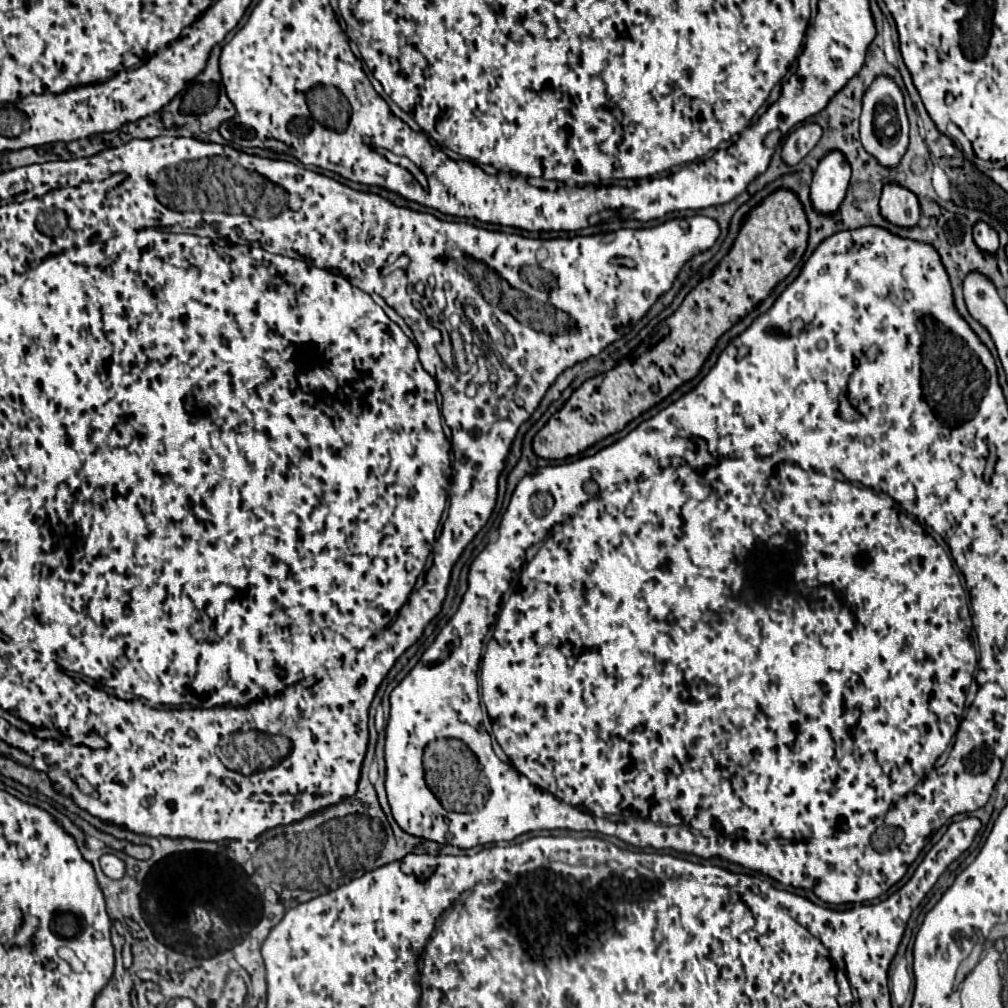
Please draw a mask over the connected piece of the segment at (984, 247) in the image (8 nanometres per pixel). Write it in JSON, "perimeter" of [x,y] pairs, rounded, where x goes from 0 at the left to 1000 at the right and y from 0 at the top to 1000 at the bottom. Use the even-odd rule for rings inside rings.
{"perimeter":[[[969,220],[965,226],[965,238],[969,240],[969,246],[979,252],[989,252],[991,248],[991,236],[985,226],[981,226],[977,220]]]}

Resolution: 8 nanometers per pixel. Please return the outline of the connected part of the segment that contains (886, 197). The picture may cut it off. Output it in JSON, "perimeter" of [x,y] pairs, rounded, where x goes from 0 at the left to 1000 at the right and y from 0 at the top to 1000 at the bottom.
{"perimeter":[[[888,183],[878,185],[872,204],[874,204],[874,214],[888,224],[906,226],[912,222],[912,216],[914,216],[912,200],[908,192],[902,190],[900,187],[894,187]]]}

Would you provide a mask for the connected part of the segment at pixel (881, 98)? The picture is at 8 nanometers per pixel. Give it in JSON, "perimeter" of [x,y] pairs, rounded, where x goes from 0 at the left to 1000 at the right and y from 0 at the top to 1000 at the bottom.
{"perimeter":[[[870,77],[856,95],[856,111],[854,111],[854,143],[858,151],[862,151],[874,165],[886,167],[894,163],[902,147],[902,121],[898,113],[896,93],[892,85],[884,77]]]}

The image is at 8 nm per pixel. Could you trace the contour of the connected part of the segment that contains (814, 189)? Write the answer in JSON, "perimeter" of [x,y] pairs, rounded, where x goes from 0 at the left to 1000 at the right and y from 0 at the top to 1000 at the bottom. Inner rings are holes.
{"perimeter":[[[822,151],[811,165],[805,181],[805,200],[813,212],[828,212],[838,198],[844,167],[834,151]]]}

